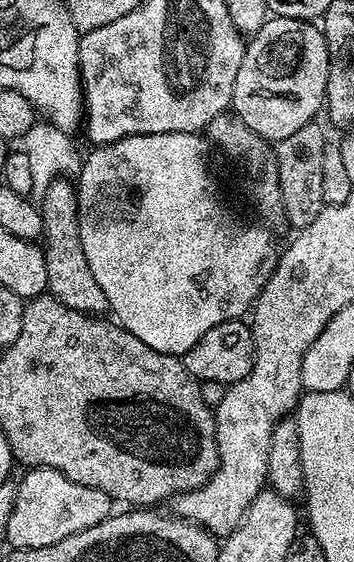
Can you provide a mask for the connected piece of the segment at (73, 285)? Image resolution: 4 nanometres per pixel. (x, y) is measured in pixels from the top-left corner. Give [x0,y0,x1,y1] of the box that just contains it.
[41,178,108,317]

